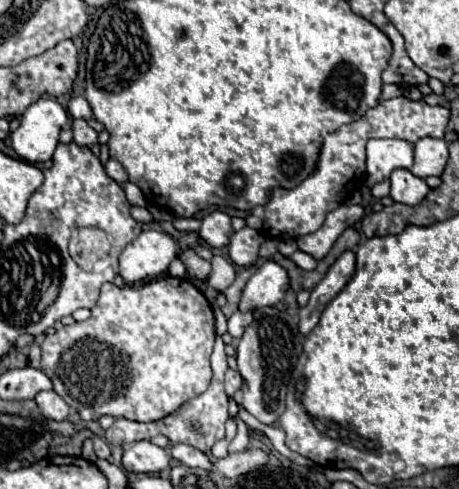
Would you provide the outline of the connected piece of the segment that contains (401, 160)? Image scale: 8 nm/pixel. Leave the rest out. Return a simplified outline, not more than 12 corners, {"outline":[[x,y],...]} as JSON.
{"outline":[[370,139],[366,185],[410,169],[414,145]]}

